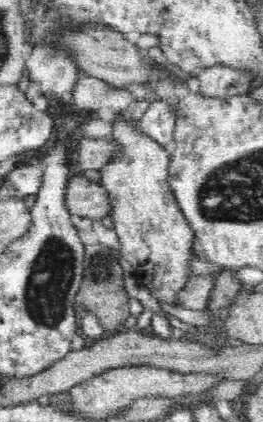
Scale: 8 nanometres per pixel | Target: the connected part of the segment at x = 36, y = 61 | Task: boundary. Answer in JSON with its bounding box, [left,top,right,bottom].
[26,45,81,102]

